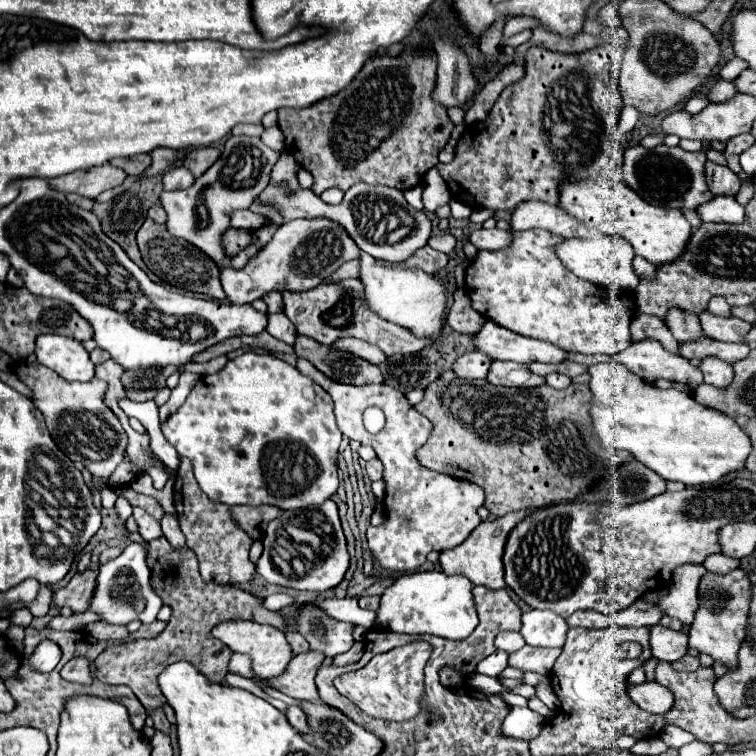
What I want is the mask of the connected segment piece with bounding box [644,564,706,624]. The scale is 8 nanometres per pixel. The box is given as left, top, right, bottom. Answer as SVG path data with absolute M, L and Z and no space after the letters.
M682 564L672 572L672 584L668 586L667 595L650 590L644 598L652 600L664 614L690 624L698 608L698 580L704 572L704 564Z

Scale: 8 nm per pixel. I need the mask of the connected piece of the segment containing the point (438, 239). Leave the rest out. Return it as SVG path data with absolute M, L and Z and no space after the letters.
M438 234L438 236L432 236L428 240L428 246L436 248L436 250L442 250L446 254L450 254L454 250L454 244L456 244L456 240L454 240L452 234Z

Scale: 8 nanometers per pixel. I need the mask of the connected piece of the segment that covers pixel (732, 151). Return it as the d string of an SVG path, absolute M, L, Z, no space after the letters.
M751 133L740 134L740 136L734 136L726 142L726 150L724 150L724 156L728 160L728 168L732 172L740 172L740 162L738 162L738 156L748 148L748 143L753 143L753 136Z

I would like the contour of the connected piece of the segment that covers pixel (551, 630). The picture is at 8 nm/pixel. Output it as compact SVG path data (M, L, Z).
M528 610L522 616L520 634L524 636L526 644L532 646L564 646L568 624L554 612L548 610Z

